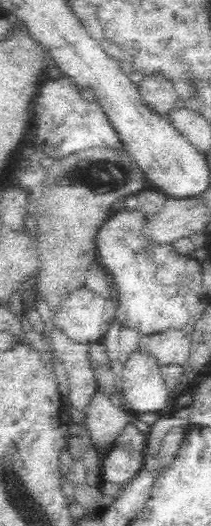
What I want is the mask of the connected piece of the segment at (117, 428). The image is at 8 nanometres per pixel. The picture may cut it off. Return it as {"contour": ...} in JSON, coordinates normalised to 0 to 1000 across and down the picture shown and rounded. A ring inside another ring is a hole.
{"contour":[[[469,741],[445,747],[422,770],[403,774],[408,814],[431,827],[431,842],[469,869],[469,911],[488,913],[479,892],[507,863],[550,846],[545,835],[578,823],[602,804],[630,791],[550,762],[545,753],[521,753]]]}

